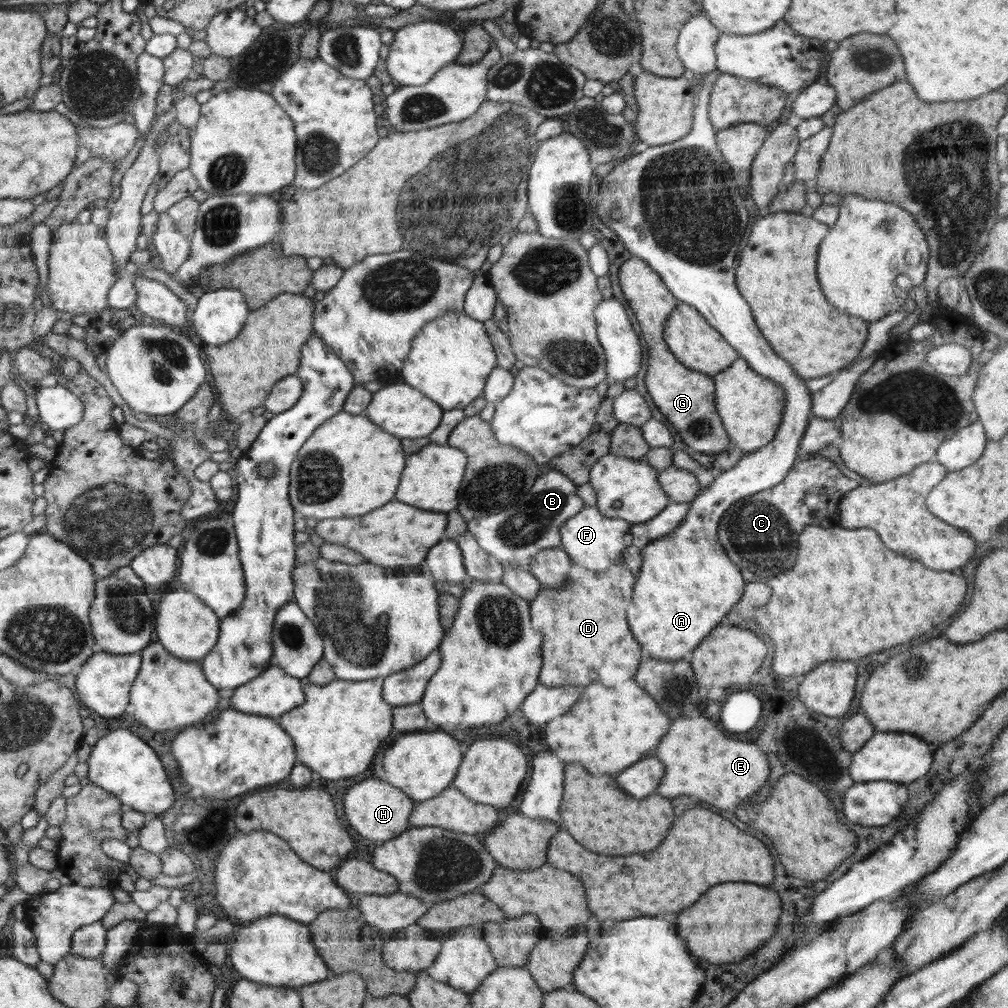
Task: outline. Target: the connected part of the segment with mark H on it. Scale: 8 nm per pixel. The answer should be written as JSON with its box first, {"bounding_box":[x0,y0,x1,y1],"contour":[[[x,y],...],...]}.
{"bounding_box":[344,780,416,843],"contour":[[[364,780],[352,786],[344,798],[344,812],[348,822],[358,830],[360,836],[373,842],[383,843],[392,840],[410,827],[410,813],[416,802],[406,796],[402,790],[386,784],[382,780]]]}

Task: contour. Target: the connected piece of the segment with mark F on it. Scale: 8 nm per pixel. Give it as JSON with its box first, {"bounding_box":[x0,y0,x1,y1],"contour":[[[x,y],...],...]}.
{"bounding_box":[560,506,632,572],"contour":[[[584,506],[583,509],[569,518],[560,527],[561,544],[570,558],[578,566],[594,572],[608,570],[623,560],[623,551],[632,545],[631,524],[622,519],[604,516],[595,506]]]}

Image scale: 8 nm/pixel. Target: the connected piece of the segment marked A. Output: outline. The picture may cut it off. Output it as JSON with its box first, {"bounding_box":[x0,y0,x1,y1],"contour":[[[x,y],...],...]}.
{"bounding_box":[594,68,812,660],"contour":[[[715,68],[710,74],[705,74],[697,80],[694,124],[690,133],[668,144],[641,146],[636,154],[634,150],[630,159],[624,159],[624,163],[616,165],[604,176],[594,201],[596,215],[602,218],[610,230],[614,230],[626,250],[629,250],[632,256],[644,260],[661,276],[663,283],[678,302],[694,307],[707,323],[738,351],[739,356],[746,360],[752,370],[779,384],[785,394],[782,422],[774,438],[765,447],[744,454],[734,468],[716,473],[714,482],[698,492],[696,499],[690,502],[690,510],[680,526],[641,548],[643,561],[626,616],[632,634],[642,644],[642,650],[646,650],[650,658],[658,660],[680,660],[688,652],[691,653],[740,601],[747,582],[742,579],[741,569],[728,558],[718,540],[718,523],[728,508],[738,500],[772,488],[786,478],[800,451],[800,441],[808,424],[812,404],[811,393],[803,378],[790,368],[786,360],[778,358],[772,352],[770,344],[756,328],[750,306],[742,298],[735,281],[735,256],[742,244],[742,236],[746,236],[750,214],[744,208],[744,200],[740,196],[728,194],[734,188],[734,180],[730,174],[730,165],[718,150],[715,137],[717,131],[710,124],[708,116],[709,96],[718,76],[719,72]]]}

